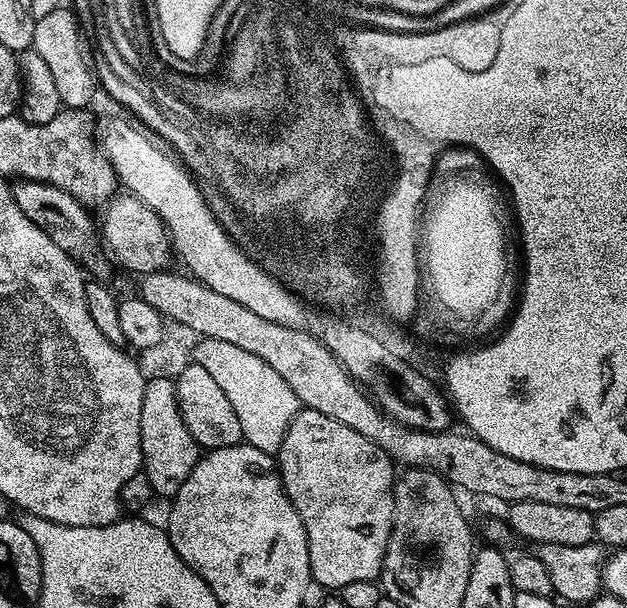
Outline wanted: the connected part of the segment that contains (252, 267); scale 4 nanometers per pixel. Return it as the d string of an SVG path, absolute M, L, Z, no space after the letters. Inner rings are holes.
M182 184L182 188L170 188L170 192L162 196L162 200L194 200L194 204L162 204L162 213L158 215L161 220L165 216L170 216L170 220L182 220L182 216L186 216L186 220L194 224L194 232L190 232L190 236L194 236L194 244L182 244L182 251L177 254L181 262L190 267L187 268L189 273L201 280L206 287L216 290L216 294L225 294L226 297L232 298L232 302L248 306L252 314L260 314L260 318L268 318L268 322L276 322L292 330L312 334L312 338L320 341L351 376L369 389L383 412L387 412L400 423L407 424L409 428L430 432L430 412L410 392L406 382L402 384L402 374L408 370L408 362L402 368L394 367L386 372L384 362L392 358L392 352L382 344L377 335L363 335L363 331L340 319L334 322L326 310L317 312L318 308L313 303L307 302L298 292L287 287L276 275L264 268L254 256L247 254L242 245L219 224L209 203L198 204L198 196L194 196L194 190L195 188L186 188L186 184ZM388 378L396 378L395 384L391 386ZM414 402L424 408L414 408Z

